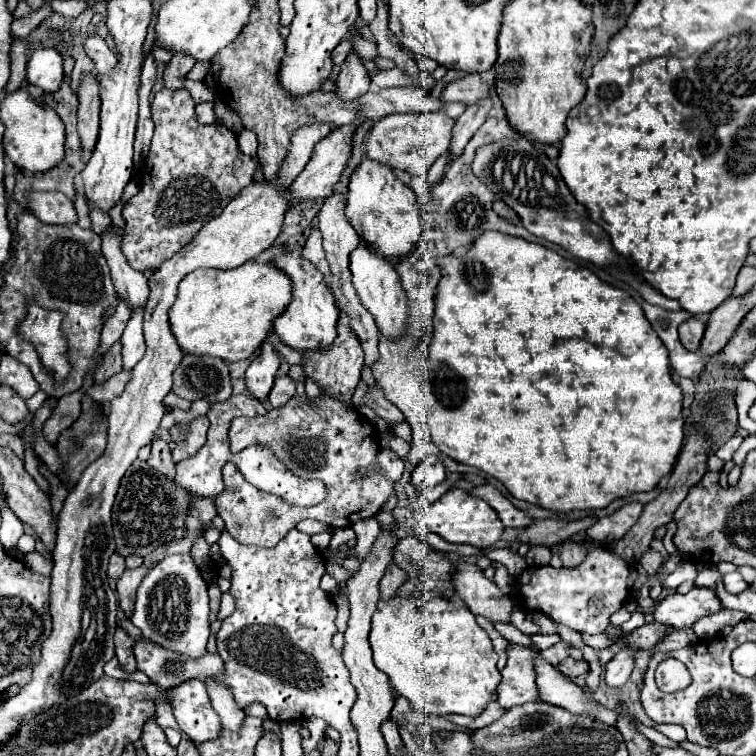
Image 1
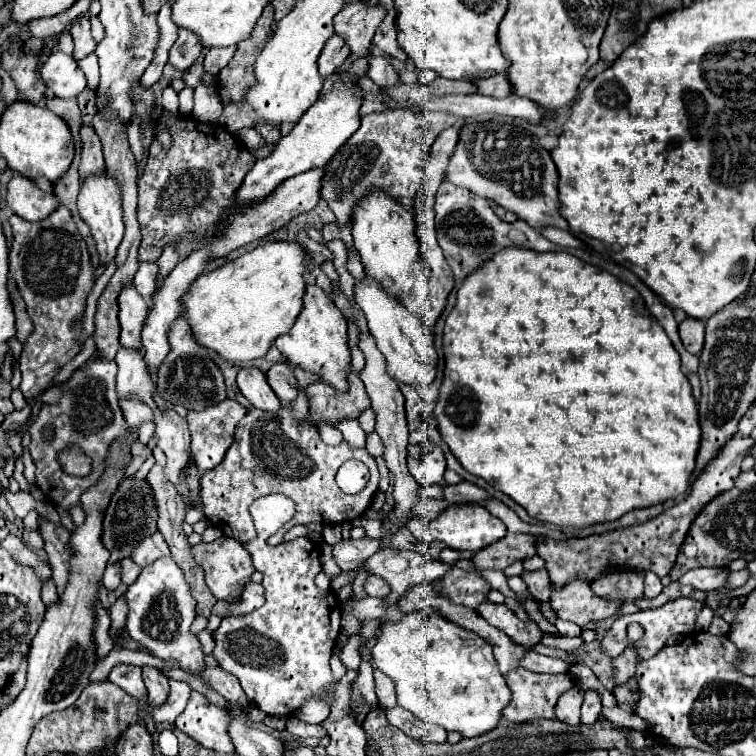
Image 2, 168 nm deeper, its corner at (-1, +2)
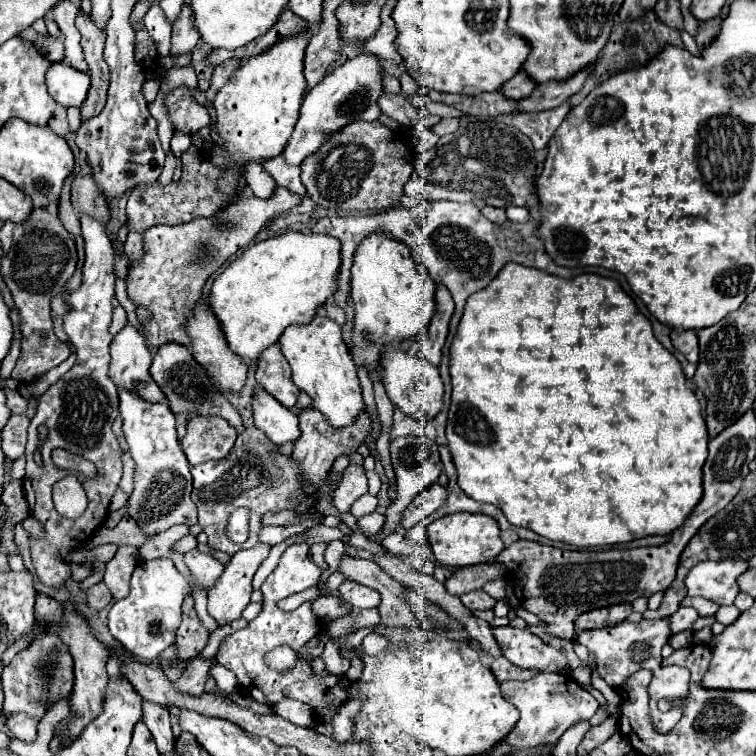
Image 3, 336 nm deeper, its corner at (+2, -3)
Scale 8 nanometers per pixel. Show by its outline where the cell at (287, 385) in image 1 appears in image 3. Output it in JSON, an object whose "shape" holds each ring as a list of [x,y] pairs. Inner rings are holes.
{"shape":[[[273,344],[271,348],[263,350],[263,356],[259,356],[255,380],[259,382],[259,386],[265,392],[269,392],[285,408],[295,406],[299,388],[291,380],[291,370],[289,370],[289,364],[285,362],[285,358],[281,354],[279,344]]]}

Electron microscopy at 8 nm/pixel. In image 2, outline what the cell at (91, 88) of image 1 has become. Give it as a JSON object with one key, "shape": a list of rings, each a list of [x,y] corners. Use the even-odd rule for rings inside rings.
{"shape":[[[92,125],[80,127],[80,139],[82,139],[82,157],[80,157],[80,179],[86,179],[92,173],[98,173],[104,169],[104,155],[102,155],[102,143],[94,131]]]}

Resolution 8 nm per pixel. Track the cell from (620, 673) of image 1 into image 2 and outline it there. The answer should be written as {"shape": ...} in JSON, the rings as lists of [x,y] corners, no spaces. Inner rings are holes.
{"shape":[[[590,689],[584,695],[584,705],[582,705],[582,721],[584,725],[594,725],[598,719],[598,713],[602,711],[602,701],[600,701],[600,693]]]}

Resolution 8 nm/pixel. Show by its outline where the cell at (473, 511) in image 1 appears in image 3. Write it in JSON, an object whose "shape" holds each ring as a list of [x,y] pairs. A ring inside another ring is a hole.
{"shape":[[[471,512],[447,514],[427,526],[427,536],[433,546],[435,560],[441,566],[451,566],[451,568],[493,562],[499,556],[499,552],[505,548],[499,538],[497,520],[491,516],[485,516],[485,514],[471,514]]]}

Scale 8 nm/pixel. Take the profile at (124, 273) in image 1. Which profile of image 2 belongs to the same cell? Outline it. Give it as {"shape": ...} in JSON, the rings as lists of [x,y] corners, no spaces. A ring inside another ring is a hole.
{"shape":[[[130,283],[130,287],[124,287],[118,297],[118,319],[120,319],[120,343],[122,347],[136,347],[140,349],[140,331],[144,325],[144,319],[148,315],[146,299],[136,291],[136,287]]]}

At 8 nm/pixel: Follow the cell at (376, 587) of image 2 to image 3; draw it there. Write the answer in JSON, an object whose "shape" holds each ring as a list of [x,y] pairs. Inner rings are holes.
{"shape":[[[343,582],[339,588],[337,588],[339,596],[351,604],[353,610],[365,610],[365,608],[377,608],[379,606],[379,592],[367,588],[367,586],[361,586],[357,582]]]}

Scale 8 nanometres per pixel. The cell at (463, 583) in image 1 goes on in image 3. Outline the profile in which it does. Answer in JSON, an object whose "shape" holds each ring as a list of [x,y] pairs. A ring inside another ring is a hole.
{"shape":[[[503,626],[503,628],[493,628],[493,634],[505,658],[519,668],[535,670],[535,672],[567,672],[569,670],[567,658],[559,650],[547,646],[539,636],[535,636],[529,630]]]}

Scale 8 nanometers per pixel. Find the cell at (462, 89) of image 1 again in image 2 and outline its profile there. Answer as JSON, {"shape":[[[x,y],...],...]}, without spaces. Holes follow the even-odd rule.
{"shape":[[[498,73],[498,75],[486,77],[486,79],[478,79],[478,81],[474,81],[474,85],[476,85],[476,93],[480,93],[480,95],[498,97],[498,99],[510,95],[510,83],[508,83],[506,73]]]}

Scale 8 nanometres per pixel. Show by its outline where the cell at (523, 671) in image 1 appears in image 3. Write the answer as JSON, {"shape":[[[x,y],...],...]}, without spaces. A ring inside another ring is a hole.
{"shape":[[[541,672],[535,674],[527,682],[503,682],[501,684],[503,696],[519,710],[521,718],[507,736],[507,742],[521,752],[541,754],[541,746],[555,746],[561,734],[571,726],[581,720],[589,720],[598,710],[599,704],[595,698],[583,690],[573,678],[565,674],[549,674]]]}

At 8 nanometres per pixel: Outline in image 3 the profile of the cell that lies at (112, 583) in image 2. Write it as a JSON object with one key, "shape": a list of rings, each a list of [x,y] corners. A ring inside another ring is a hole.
{"shape":[[[99,582],[87,590],[87,606],[89,608],[101,612],[109,602],[111,602],[111,592],[103,582]]]}

